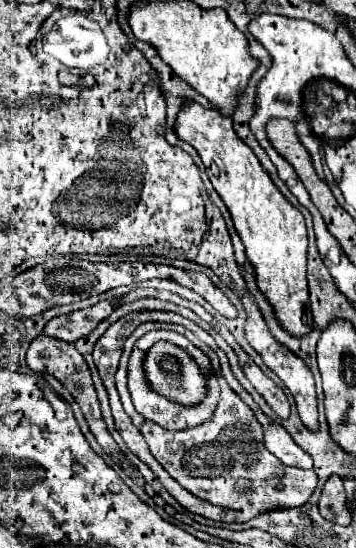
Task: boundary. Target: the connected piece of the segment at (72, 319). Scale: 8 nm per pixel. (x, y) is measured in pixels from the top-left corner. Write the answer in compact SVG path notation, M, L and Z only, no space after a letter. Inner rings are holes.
M100 301L88 309L80 309L80 311L50 319L44 327L44 333L56 339L62 339L66 343L76 343L108 315L110 315L110 301Z

